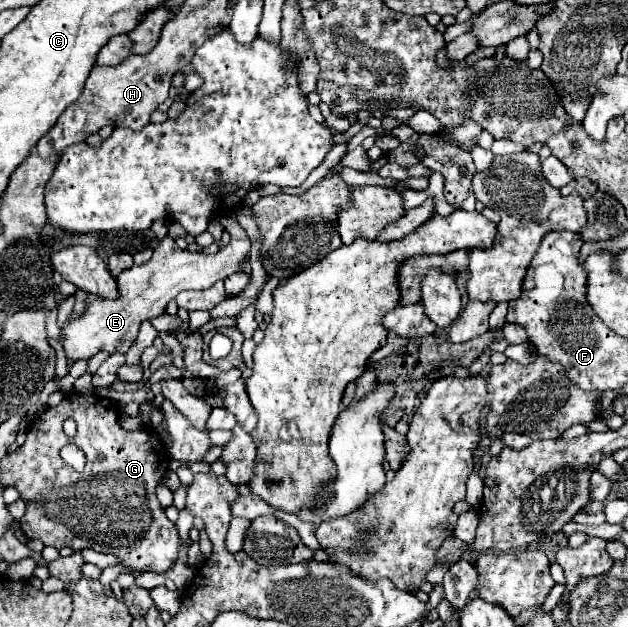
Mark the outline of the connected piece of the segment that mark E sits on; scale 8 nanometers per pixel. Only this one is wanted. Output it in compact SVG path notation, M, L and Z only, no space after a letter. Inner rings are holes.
M221 214L219 220L221 220L221 224L229 230L231 242L229 242L227 246L219 248L215 254L203 254L203 252L187 252L187 250L181 250L181 248L175 244L175 240L171 240L169 236L165 236L165 238L161 240L161 244L155 248L153 258L151 258L149 262L139 264L139 266L135 264L133 268L129 268L129 270L125 270L123 274L119 274L117 278L119 278L119 294L121 294L121 298L117 298L117 300L95 298L95 300L87 306L83 318L73 320L73 322L67 322L65 328L61 330L61 332L63 332L61 344L63 344L65 352L67 352L67 358L69 358L69 360L83 360L83 358L95 356L97 352L121 352L121 354L125 354L125 352L131 348L133 340L137 338L139 324L141 324L143 320L147 320L147 318L155 318L155 316L163 314L165 306L167 306L179 292L183 292L183 290L205 290L205 288L211 288L215 282L225 280L225 278L229 278L229 276L235 274L235 272L241 272L241 264L243 264L243 260L245 260L247 254L249 254L251 242L249 242L245 230L239 226L239 222L235 220L233 214Z

